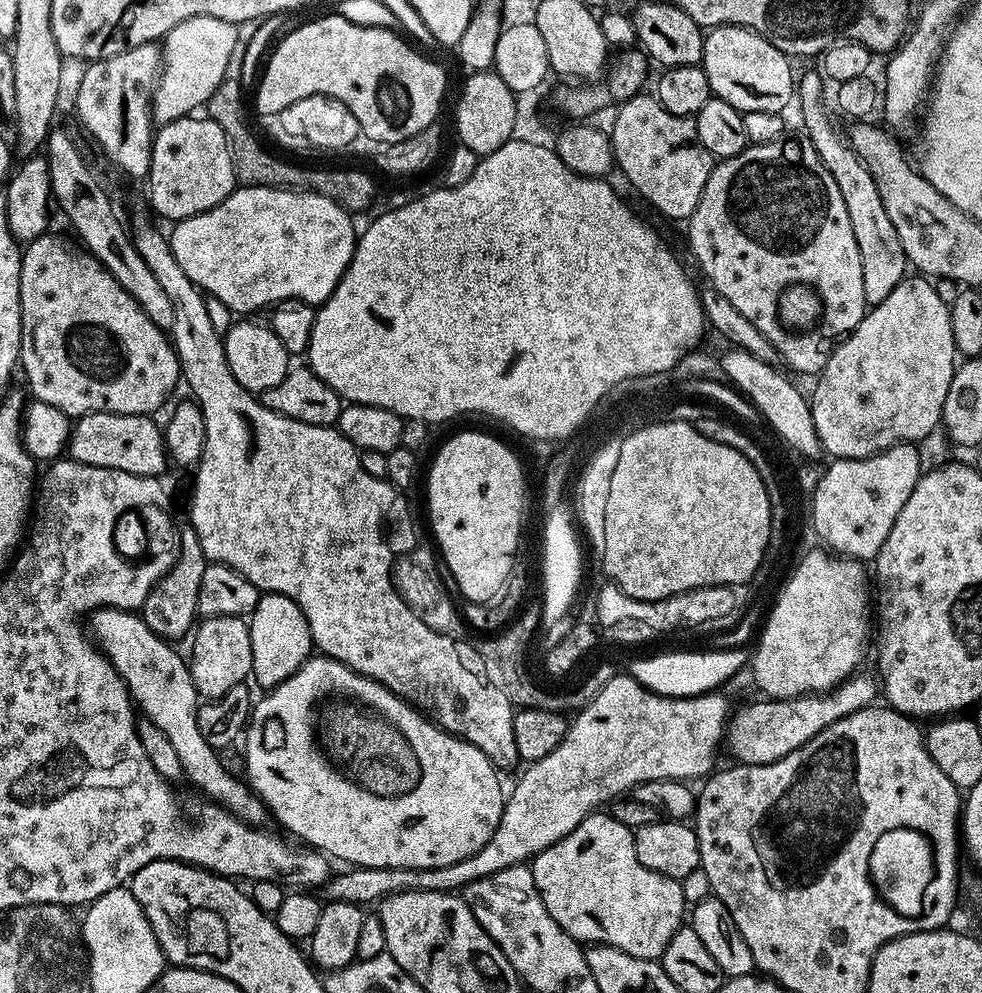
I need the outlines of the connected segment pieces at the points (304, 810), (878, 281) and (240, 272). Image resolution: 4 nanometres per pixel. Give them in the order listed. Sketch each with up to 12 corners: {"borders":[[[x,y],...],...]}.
{"borders":[[[313,655],[252,705],[247,783],[345,865],[478,854],[498,770]],[[825,77],[798,80],[806,138],[838,182],[862,258],[865,305],[904,281],[910,265],[824,97]],[[240,186],[171,225],[233,314],[319,306],[358,228],[316,192]]]}

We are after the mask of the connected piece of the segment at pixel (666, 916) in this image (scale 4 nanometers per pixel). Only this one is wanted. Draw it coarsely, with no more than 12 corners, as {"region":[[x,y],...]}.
{"region":[[604,810],[530,867],[581,945],[659,960],[680,881]]}

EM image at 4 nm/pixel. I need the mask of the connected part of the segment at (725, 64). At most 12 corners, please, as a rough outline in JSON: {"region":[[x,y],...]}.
{"region":[[750,28],[704,38],[712,95],[783,113],[793,61]]}

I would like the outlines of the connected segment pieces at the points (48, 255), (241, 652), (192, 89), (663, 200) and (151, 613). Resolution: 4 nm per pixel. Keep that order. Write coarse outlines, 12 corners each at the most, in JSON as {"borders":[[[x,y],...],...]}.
{"borders":[[[79,247],[20,258],[20,359],[70,418],[147,416],[165,329]],[[209,616],[191,640],[204,700],[251,677],[247,619]],[[195,16],[162,41],[152,118],[203,109],[225,79],[237,25]],[[632,96],[612,158],[672,220],[694,214],[714,157],[691,116]],[[193,528],[148,591],[146,626],[169,642],[193,631],[210,563]]]}

